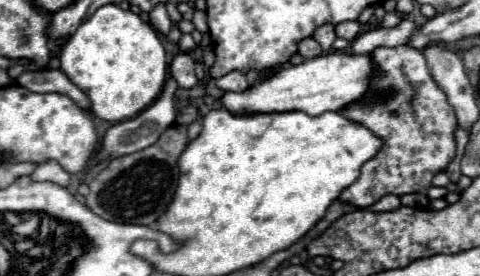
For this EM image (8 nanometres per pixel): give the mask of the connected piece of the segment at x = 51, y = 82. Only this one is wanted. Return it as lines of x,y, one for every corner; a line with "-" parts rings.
34,70
34,72
22,72
16,78
16,84
28,88
30,92
58,92
68,98
72,98
80,108
88,108
86,94
74,86
64,72
60,70

